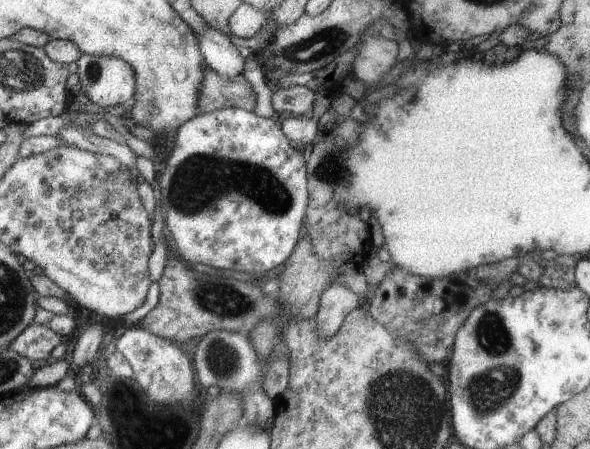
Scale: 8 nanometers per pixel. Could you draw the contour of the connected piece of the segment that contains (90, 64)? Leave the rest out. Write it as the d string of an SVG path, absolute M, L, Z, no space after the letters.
M81 54L76 59L80 90L101 110L127 102L134 95L134 71L117 58Z

